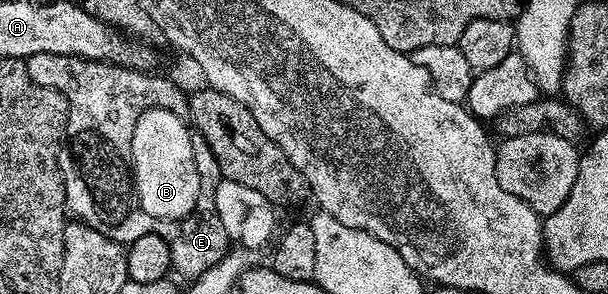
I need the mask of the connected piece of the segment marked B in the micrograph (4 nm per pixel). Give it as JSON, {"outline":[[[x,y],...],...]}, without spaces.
{"outline":[[[151,108],[147,117],[143,115],[133,143],[143,205],[147,211],[162,215],[166,222],[178,222],[186,218],[198,208],[203,195],[200,173],[195,163],[192,132],[182,119],[178,112]]]}

